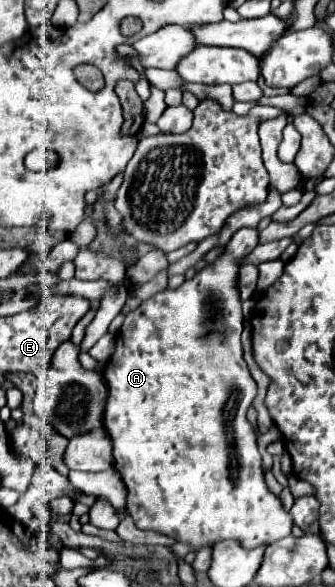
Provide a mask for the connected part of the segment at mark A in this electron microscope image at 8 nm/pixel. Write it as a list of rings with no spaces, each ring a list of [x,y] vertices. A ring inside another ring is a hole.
[[[243,227],[231,237],[231,241],[225,247],[225,253],[215,263],[201,269],[191,281],[185,281],[175,291],[165,289],[165,291],[153,295],[151,299],[143,301],[135,311],[131,311],[125,317],[123,327],[115,341],[117,343],[115,353],[103,371],[103,377],[107,379],[107,387],[109,387],[109,397],[107,397],[107,405],[105,405],[105,429],[109,431],[109,435],[113,439],[115,469],[121,473],[121,479],[127,487],[127,505],[125,505],[127,513],[133,517],[133,521],[139,529],[151,529],[151,531],[165,533],[169,537],[175,537],[181,543],[191,543],[195,549],[201,549],[203,545],[211,545],[211,543],[217,543],[223,539],[241,541],[241,545],[251,549],[251,547],[257,547],[263,543],[275,543],[275,541],[291,535],[291,527],[293,527],[293,519],[281,507],[279,497],[269,493],[269,489],[265,485],[263,469],[261,469],[261,455],[257,451],[257,437],[245,417],[245,413],[257,393],[257,385],[255,385],[253,377],[249,375],[247,363],[243,361],[243,349],[241,349],[241,339],[239,339],[241,331],[243,331],[243,315],[241,315],[241,301],[239,301],[239,293],[237,293],[237,269],[239,269],[237,259],[249,255],[251,249],[255,249],[257,245],[259,245],[259,229]],[[229,399],[235,401],[235,417],[231,421],[227,421],[223,417],[223,409],[229,403]],[[231,457],[237,457],[237,471],[233,471]]]

